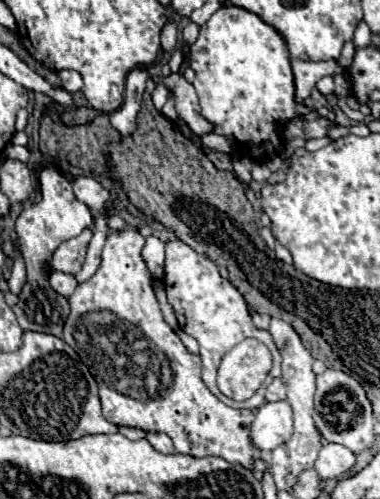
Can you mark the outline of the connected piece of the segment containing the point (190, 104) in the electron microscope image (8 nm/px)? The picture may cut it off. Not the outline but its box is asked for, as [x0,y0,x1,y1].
[163,72,213,136]

